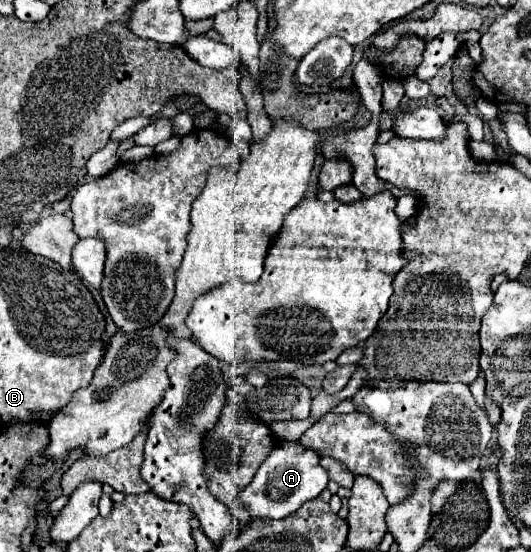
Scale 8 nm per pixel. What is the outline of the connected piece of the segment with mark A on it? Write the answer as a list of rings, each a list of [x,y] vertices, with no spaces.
[[[281,442],[273,448],[267,460],[263,460],[255,478],[239,492],[237,500],[245,506],[249,522],[279,520],[297,512],[309,498],[317,498],[321,490],[325,490],[327,482],[327,472],[321,468],[319,456],[315,452],[309,448],[299,448],[295,442]]]

